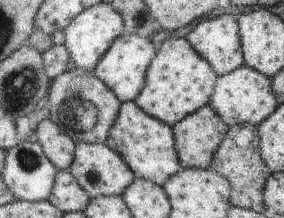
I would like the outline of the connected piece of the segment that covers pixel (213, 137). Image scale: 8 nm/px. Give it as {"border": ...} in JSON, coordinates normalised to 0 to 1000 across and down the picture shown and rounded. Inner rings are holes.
{"border":[[[743,472],[609,587],[648,780],[746,771],[761,697],[813,601],[813,578]]]}

